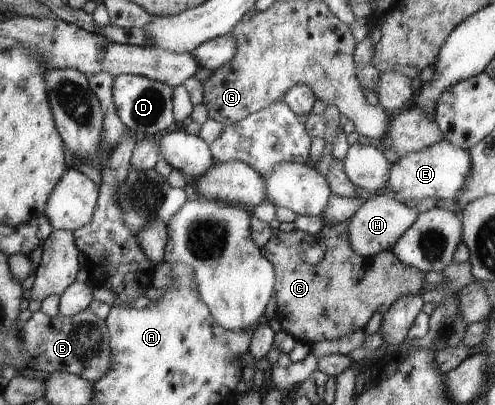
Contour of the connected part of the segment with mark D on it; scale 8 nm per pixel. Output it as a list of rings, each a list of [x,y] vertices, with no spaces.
[[[121,74],[113,80],[112,98],[119,119],[128,127],[128,131],[138,137],[147,137],[163,133],[173,125],[172,93],[174,88],[165,83],[146,77]]]

